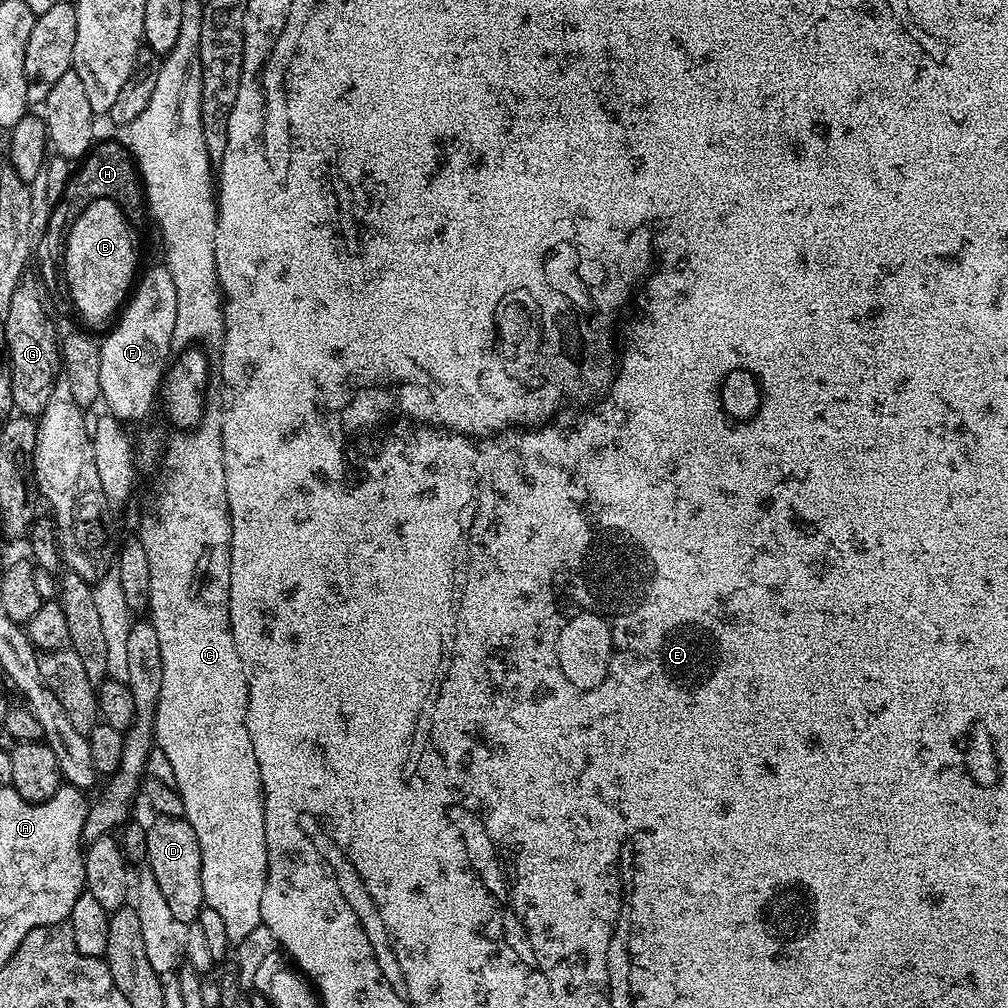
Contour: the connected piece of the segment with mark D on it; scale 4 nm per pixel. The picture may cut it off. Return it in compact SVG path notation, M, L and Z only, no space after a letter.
M157 815L155 819L153 824L147 825L146 866L154 872L175 923L180 926L197 923L201 910L206 906L202 894L202 854L198 834L194 834L194 826L190 826L183 816Z

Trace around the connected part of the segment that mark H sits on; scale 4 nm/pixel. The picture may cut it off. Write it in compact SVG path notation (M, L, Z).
M104 140L93 143L88 150L88 155L83 157L75 165L74 171L69 175L66 186L62 190L62 194L58 198L58 202L51 205L52 213L46 216L48 225L42 234L42 238L38 242L38 256L44 259L44 276L48 280L63 281L64 278L64 247L68 241L70 230L74 226L74 222L78 218L78 214L82 214L82 210L86 210L86 206L90 206L90 202L98 202L99 200L112 200L122 211L124 216L133 225L139 226L143 222L144 216L146 220L146 201L144 199L144 186L140 179L140 170L136 167L136 161L133 160L131 152L123 143L120 144L116 140Z

